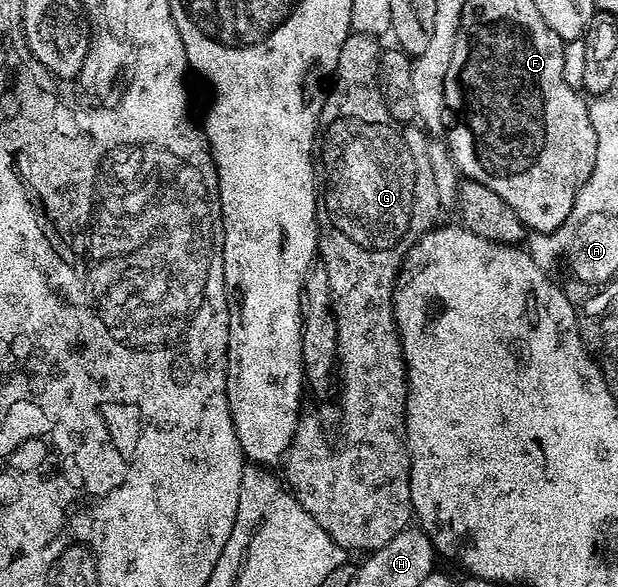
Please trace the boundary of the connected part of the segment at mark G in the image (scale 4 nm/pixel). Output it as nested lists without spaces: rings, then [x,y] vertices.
[[[351,32],[349,36],[344,40],[344,44],[340,48],[340,60],[336,64],[332,75],[332,83],[334,87],[328,90],[322,103],[322,115],[318,117],[317,129],[320,131],[320,149],[317,151],[316,158],[320,163],[320,181],[316,186],[316,193],[318,196],[318,254],[320,255],[320,265],[328,272],[328,284],[332,284],[332,304],[334,305],[334,315],[336,316],[336,328],[338,329],[338,361],[336,363],[336,374],[340,379],[340,386],[342,382],[342,439],[339,442],[330,442],[330,438],[326,435],[326,430],[317,422],[314,418],[306,418],[306,416],[299,417],[298,427],[294,433],[294,439],[292,444],[286,449],[286,456],[284,459],[284,467],[286,466],[286,478],[284,477],[285,485],[288,487],[291,494],[293,494],[295,500],[301,504],[313,520],[316,520],[320,527],[324,528],[328,536],[336,542],[336,544],[343,547],[347,552],[353,552],[353,550],[362,550],[361,552],[373,552],[384,548],[384,544],[388,544],[388,540],[392,540],[392,536],[396,536],[400,531],[407,529],[412,522],[412,511],[414,505],[412,504],[412,488],[410,487],[410,453],[406,447],[406,360],[402,356],[402,341],[398,335],[398,325],[394,319],[394,282],[398,279],[398,270],[402,266],[402,261],[406,258],[406,254],[417,242],[419,242],[425,234],[439,221],[438,213],[440,213],[440,207],[438,205],[438,197],[436,196],[436,179],[432,176],[432,163],[428,160],[428,138],[425,133],[417,125],[406,124],[392,120],[392,116],[388,112],[386,107],[386,99],[380,89],[380,83],[378,81],[378,60],[380,57],[380,45],[378,46],[379,39],[373,34],[360,34],[357,32]]]

